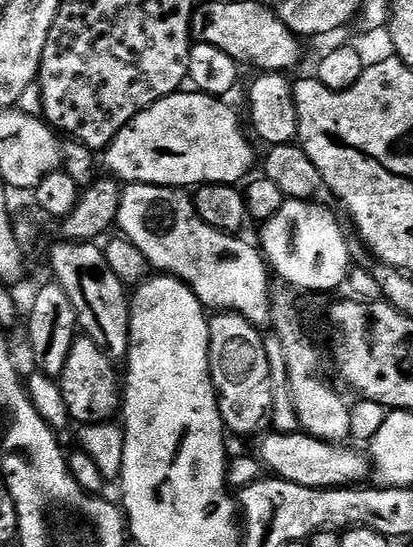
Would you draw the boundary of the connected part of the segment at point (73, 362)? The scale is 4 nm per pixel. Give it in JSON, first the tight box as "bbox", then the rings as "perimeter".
{"bbox":[58,337,122,425],"perimeter":[[[87,337],[77,338],[76,343],[70,349],[70,357],[66,357],[66,369],[61,373],[58,384],[61,389],[62,397],[65,398],[66,409],[69,411],[69,417],[72,421],[75,421],[77,424],[83,425],[85,423],[106,423],[113,418],[112,414],[119,412],[122,407],[122,379],[116,376],[116,371],[114,368],[113,360],[110,360],[106,357],[106,353],[102,353],[102,349],[98,349],[98,345],[94,345],[94,341]]]}

